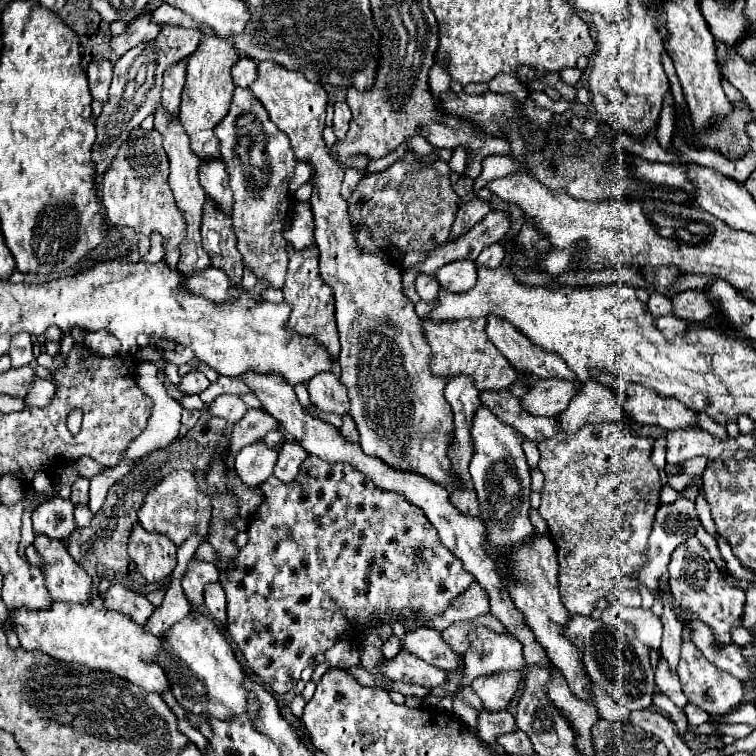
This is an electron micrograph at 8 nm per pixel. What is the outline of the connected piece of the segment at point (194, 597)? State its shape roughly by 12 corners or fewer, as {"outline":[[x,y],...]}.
{"outline":[[190,560],[182,580],[190,604],[200,606],[204,586],[218,582],[214,564]]}

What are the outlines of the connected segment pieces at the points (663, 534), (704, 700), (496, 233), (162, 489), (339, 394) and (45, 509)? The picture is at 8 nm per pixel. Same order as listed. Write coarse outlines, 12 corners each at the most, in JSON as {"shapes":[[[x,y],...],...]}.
{"shapes":[[[694,500],[662,504],[640,582],[656,590],[670,554],[694,536]],[[682,642],[686,698],[714,718],[744,698],[742,682]],[[490,212],[456,242],[430,250],[418,270],[434,274],[452,260],[476,260],[510,228]],[[168,474],[138,510],[144,530],[180,546],[208,532],[212,502],[194,474]],[[322,372],[306,384],[318,410],[344,416],[348,388],[336,374]],[[68,498],[32,512],[34,532],[66,540],[78,528]]]}

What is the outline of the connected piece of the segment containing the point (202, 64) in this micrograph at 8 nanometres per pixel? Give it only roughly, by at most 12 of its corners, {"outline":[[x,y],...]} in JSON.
{"outline":[[204,36],[188,58],[180,122],[192,152],[220,158],[214,126],[234,94],[232,42]]}

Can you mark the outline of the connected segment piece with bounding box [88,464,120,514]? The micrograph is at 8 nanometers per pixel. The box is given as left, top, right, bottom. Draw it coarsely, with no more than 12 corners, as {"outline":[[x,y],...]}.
{"outline":[[106,468],[90,478],[90,512],[102,508],[110,486],[120,480],[118,470]]}

